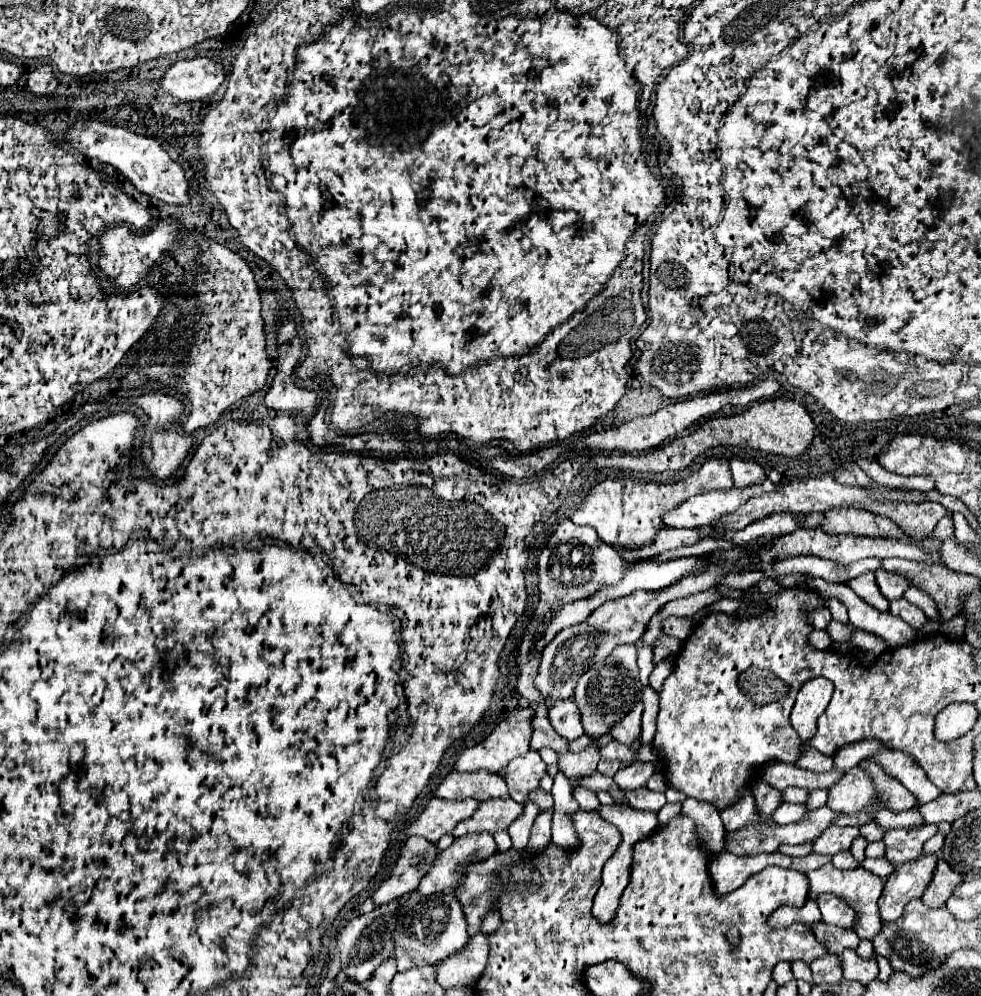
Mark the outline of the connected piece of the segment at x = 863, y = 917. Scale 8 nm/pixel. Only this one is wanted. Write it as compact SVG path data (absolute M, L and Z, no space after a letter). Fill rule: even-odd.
M829 862L829 864L807 874L810 893L813 896L832 893L839 896L841 900L845 900L855 910L855 932L859 934L859 938L873 938L881 930L881 916L879 916L877 900L879 900L881 890L883 890L883 880L879 876L871 874L869 870L865 870L863 866L853 868L853 870L839 870L835 866L831 866L833 864Z

